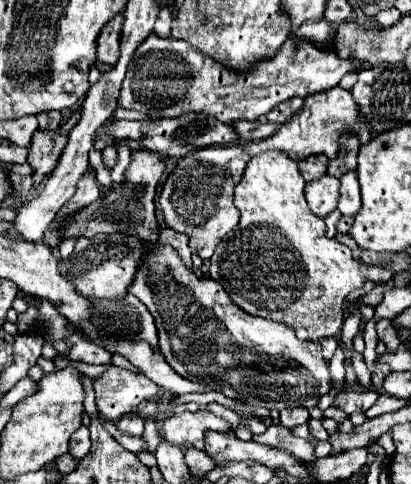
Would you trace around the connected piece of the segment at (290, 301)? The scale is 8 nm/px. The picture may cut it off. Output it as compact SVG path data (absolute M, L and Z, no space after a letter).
M265 151L265 153L259 153L257 157L253 157L245 169L245 175L241 179L241 183L235 187L235 205L237 209L241 211L241 221L239 225L235 227L235 231L231 231L215 249L215 255L211 257L211 265L209 265L209 273L211 277L221 283L225 287L225 291L229 293L229 297L241 307L241 309L247 309L247 313L251 315L257 315L257 317L265 317L265 319L273 319L273 321L281 321L289 327L295 329L297 337L301 341L319 341L321 337L325 335L337 335L343 327L343 321L345 321L345 299L347 295L353 291L353 289L359 289L363 287L367 281L375 283L375 285L383 285L387 281L393 279L393 273L383 269L383 267L377 267L377 265L361 265L357 259L353 259L353 253L347 245L339 243L337 239L329 239L325 235L325 223L321 217L313 215L311 209L307 207L307 201L305 201L305 195L303 195L303 189L305 189L305 179L301 177L299 169L297 169L297 161L289 161L287 157L283 157L283 153L277 153L277 151Z

